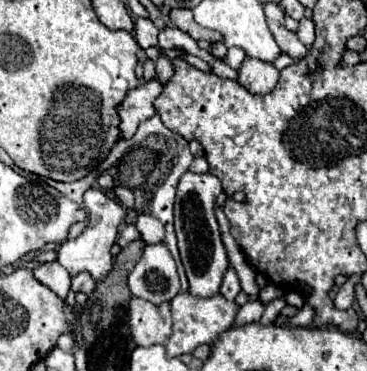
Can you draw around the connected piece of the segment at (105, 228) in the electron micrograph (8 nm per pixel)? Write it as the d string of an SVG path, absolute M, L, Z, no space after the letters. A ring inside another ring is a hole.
M90 188L84 192L84 204L90 212L90 224L86 226L86 230L74 238L74 240L68 240L60 246L58 250L58 262L72 274L76 276L78 272L90 272L94 280L106 276L112 268L112 254L110 254L110 248L114 246L116 242L116 236L118 236L118 226L122 222L122 218L126 216L124 208L108 198L100 188Z

